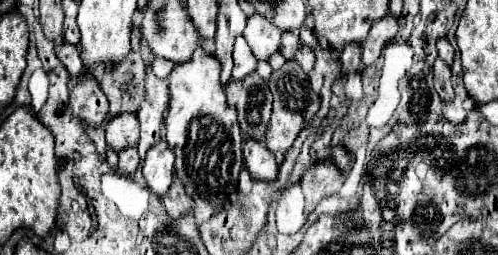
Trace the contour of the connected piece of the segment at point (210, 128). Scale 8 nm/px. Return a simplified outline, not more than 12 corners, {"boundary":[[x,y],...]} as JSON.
{"boundary":[[220,61],[172,69],[164,127],[174,169],[216,209],[244,157]]}

